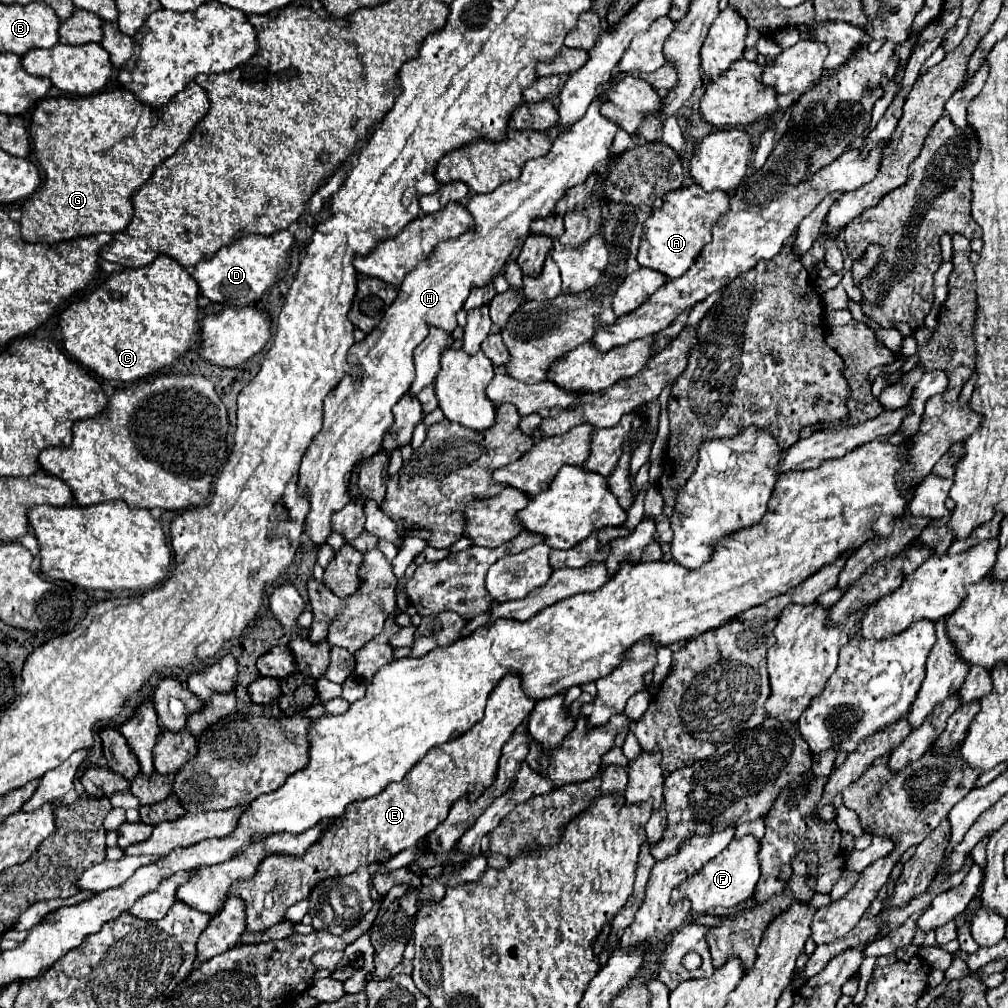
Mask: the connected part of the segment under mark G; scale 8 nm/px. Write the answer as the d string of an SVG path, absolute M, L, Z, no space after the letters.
M188 83L168 105L160 109L150 109L134 101L132 93L124 89L102 91L88 97L46 97L36 103L32 109L30 139L38 163L44 169L44 183L40 183L38 193L28 197L22 205L22 217L18 221L22 239L28 243L54 245L80 235L122 233L134 213L130 205L130 193L144 185L154 167L170 157L174 149L182 145L182 141L186 141L190 129L206 115L206 109L210 109L206 91L196 83Z

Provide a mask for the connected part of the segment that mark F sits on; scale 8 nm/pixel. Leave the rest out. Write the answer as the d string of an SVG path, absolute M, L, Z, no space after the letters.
M746 835L742 839L732 839L730 845L716 855L714 859L710 859L698 873L694 873L692 877L688 877L686 881L682 881L674 893L672 899L684 899L688 897L692 901L692 909L698 913L706 913L712 909L734 909L740 903L748 901L754 895L758 877L760 877L760 869L758 869L758 849L760 849L760 841L754 839L752 835Z

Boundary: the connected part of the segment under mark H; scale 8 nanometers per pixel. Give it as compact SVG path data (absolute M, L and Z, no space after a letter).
M594 99L590 103L586 115L578 123L574 123L574 127L570 131L560 133L554 139L548 155L530 159L524 165L522 175L516 181L508 181L502 187L498 187L490 193L484 193L484 195L472 195L466 203L466 209L474 219L474 231L462 233L456 239L446 239L440 245L436 245L436 249L430 253L430 257L420 261L404 277L402 285L398 287L398 297L384 311L380 325L372 333L368 333L364 341L352 345L350 365L360 365L362 377L350 377L350 375L346 377L344 375L340 379L340 383L332 389L332 393L326 395L326 399L324 399L324 425L322 425L320 433L314 437L314 441L310 443L310 447L302 459L302 465L300 465L298 493L306 493L306 497L310 501L310 511L308 511L306 521L304 521L304 533L310 537L312 545L320 547L326 543L326 537L332 531L330 529L332 513L336 513L338 509L342 509L350 501L348 487L350 487L350 477L352 477L354 465L358 461L372 457L382 447L384 433L390 429L390 425L394 421L392 407L410 389L410 385L414 381L414 355L412 353L414 353L416 345L420 345L424 341L424 337L428 335L428 327L434 325L434 327L444 329L446 333L452 333L458 325L456 313L464 305L464 301L470 293L470 287L488 285L502 271L502 267L506 265L516 243L522 237L530 235L530 221L536 217L546 217L556 207L556 201L560 197L564 197L566 189L586 181L586 177L590 177L594 173L594 165L600 159L608 157L608 151L612 147L614 133L618 131L618 125L614 125L612 121L606 121L600 115L600 105L602 105L602 99Z

